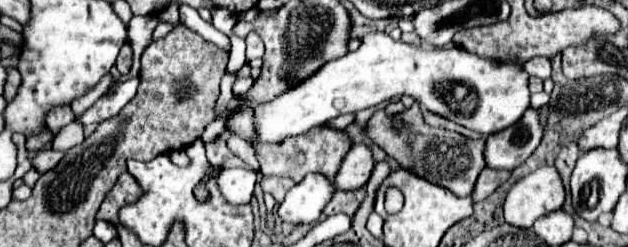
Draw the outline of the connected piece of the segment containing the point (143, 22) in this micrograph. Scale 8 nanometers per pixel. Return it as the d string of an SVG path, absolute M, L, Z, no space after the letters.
M133 16L129 22L129 38L131 38L131 48L133 48L133 65L128 75L122 75L119 80L113 82L113 86L125 82L125 80L137 76L140 69L140 58L145 50L145 46L151 42L151 32L157 26L157 16Z

